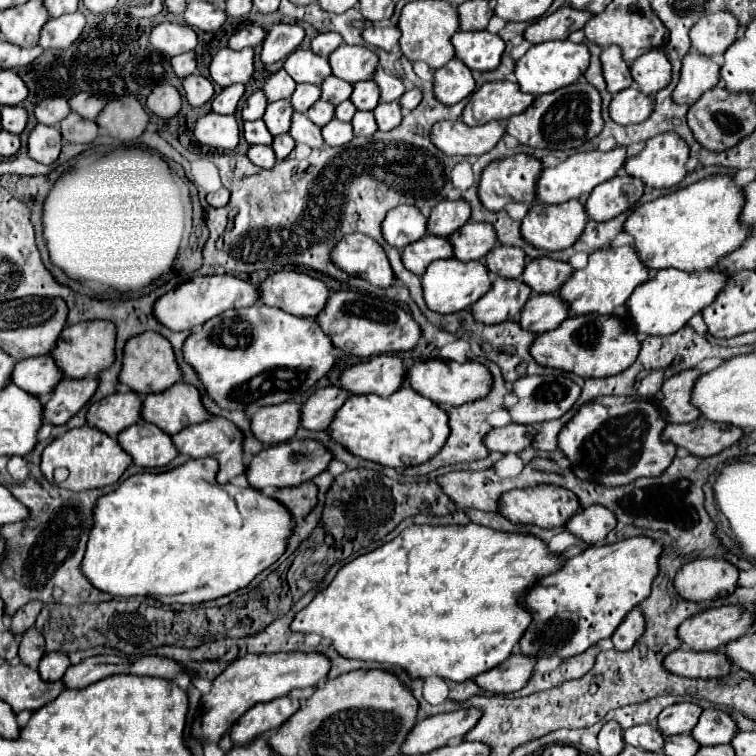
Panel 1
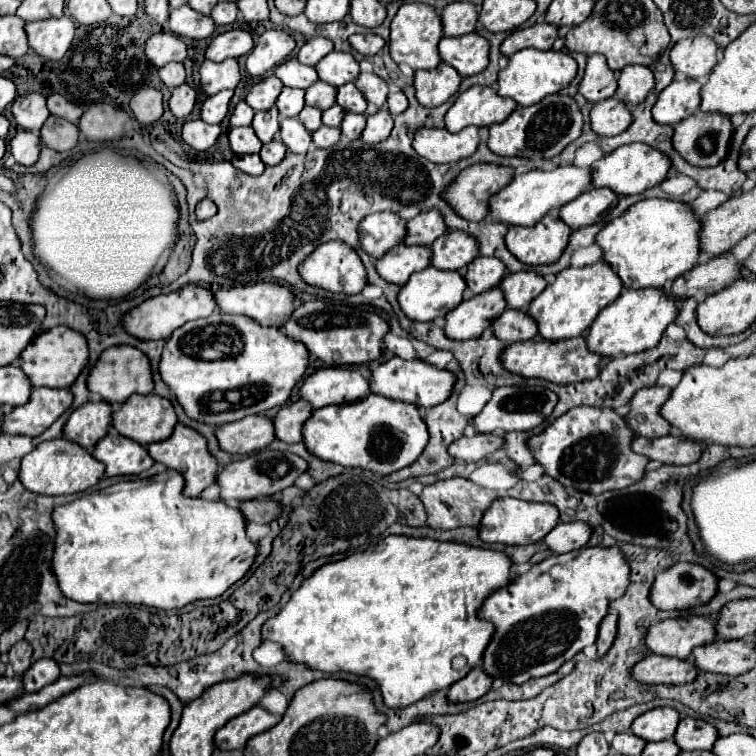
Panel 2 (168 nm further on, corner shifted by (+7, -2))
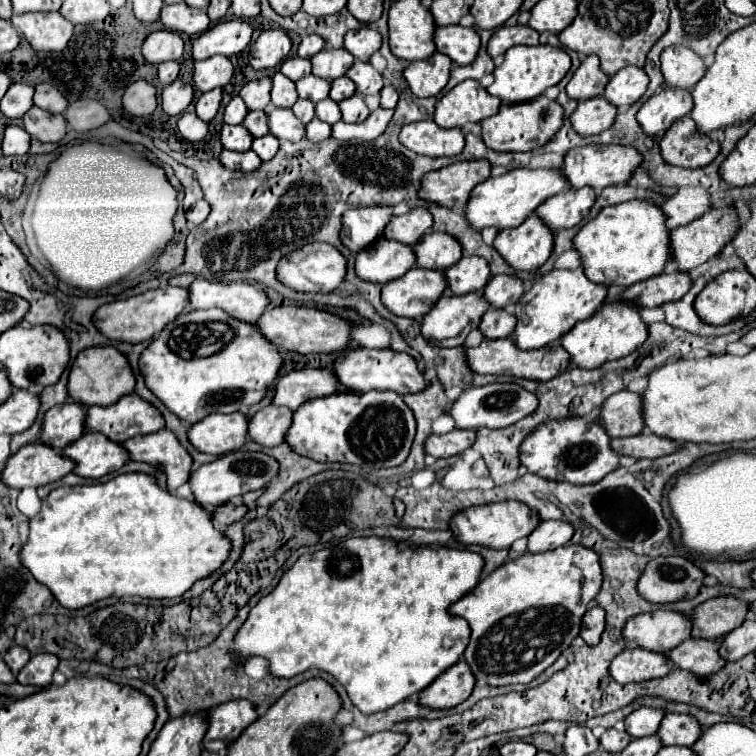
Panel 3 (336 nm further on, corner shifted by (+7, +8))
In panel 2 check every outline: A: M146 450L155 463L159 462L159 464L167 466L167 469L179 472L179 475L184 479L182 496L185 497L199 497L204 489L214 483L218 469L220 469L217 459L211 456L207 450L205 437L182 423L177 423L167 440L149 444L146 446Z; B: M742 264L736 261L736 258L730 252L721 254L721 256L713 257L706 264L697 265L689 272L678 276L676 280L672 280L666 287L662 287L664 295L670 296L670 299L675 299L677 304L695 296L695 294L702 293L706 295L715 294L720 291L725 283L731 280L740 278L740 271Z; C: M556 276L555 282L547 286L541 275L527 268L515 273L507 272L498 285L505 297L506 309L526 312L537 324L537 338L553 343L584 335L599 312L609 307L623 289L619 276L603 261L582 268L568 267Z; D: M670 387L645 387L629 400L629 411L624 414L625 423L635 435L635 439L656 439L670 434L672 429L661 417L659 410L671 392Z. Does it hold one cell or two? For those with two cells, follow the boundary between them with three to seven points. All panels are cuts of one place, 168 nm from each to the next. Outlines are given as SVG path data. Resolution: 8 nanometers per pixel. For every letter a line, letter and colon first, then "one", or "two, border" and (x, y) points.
A: one
B: one
C: two, border (546, 285), (528, 305), (526, 311)
D: one

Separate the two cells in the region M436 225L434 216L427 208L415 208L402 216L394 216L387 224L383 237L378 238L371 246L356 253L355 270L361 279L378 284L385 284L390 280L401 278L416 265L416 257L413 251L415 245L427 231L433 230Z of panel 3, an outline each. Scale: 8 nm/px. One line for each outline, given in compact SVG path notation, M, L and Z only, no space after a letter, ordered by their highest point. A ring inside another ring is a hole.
M419 207L402 216L394 216L387 224L383 237L413 247L435 225L436 220L431 212L427 208Z
M385 237L378 238L355 257L356 275L378 284L401 278L415 265L413 247Z

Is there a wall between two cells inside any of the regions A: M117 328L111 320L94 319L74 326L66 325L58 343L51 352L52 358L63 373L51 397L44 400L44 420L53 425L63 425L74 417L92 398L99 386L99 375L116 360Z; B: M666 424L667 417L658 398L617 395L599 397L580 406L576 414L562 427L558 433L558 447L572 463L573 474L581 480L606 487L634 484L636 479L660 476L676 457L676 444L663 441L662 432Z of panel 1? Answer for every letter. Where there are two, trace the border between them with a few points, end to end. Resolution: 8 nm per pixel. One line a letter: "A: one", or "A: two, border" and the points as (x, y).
A: two, border (64, 376), (72, 378), (98, 377)
B: one

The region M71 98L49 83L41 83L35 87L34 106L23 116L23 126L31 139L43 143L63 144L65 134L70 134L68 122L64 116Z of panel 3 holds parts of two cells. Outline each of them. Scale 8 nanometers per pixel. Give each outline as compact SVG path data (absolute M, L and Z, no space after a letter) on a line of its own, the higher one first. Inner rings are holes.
M41 83L35 87L33 103L42 110L48 110L53 114L61 114L67 110L71 98L64 96L61 91L49 83Z
M34 105L22 119L23 126L30 134L30 138L43 143L63 144L65 134L67 132L70 134L64 113L53 114Z

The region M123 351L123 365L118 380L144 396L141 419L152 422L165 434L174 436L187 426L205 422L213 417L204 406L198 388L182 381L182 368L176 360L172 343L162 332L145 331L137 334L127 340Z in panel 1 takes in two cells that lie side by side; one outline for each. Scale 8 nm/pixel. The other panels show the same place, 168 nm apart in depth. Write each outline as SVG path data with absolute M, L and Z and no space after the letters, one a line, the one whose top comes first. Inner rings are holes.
M145 331L137 334L127 340L123 351L123 365L118 380L134 392L143 396L158 394L176 382L182 381L182 368L176 360L172 343L165 338L162 332Z
M176 382L160 393L144 396L141 419L152 422L165 434L174 436L187 426L205 422L212 418L202 395L196 386L187 382Z

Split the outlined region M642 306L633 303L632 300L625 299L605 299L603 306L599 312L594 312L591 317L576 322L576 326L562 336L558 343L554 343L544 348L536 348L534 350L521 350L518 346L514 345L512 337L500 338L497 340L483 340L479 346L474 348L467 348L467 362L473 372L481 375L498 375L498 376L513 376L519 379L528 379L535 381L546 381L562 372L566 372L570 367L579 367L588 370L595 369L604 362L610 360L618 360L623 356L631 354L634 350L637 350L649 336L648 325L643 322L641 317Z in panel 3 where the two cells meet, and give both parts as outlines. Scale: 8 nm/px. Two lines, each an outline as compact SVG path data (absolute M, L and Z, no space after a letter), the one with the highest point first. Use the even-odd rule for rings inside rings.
M605 299L599 312L576 322L576 326L562 336L559 342L568 350L571 367L595 369L604 362L618 360L637 350L649 336L648 325L641 317L642 306L625 299Z
M512 337L497 340L483 340L479 346L466 349L467 362L473 372L481 375L513 376L519 379L546 381L571 367L571 358L568 350L560 342L544 348L534 350L521 350L514 345Z

